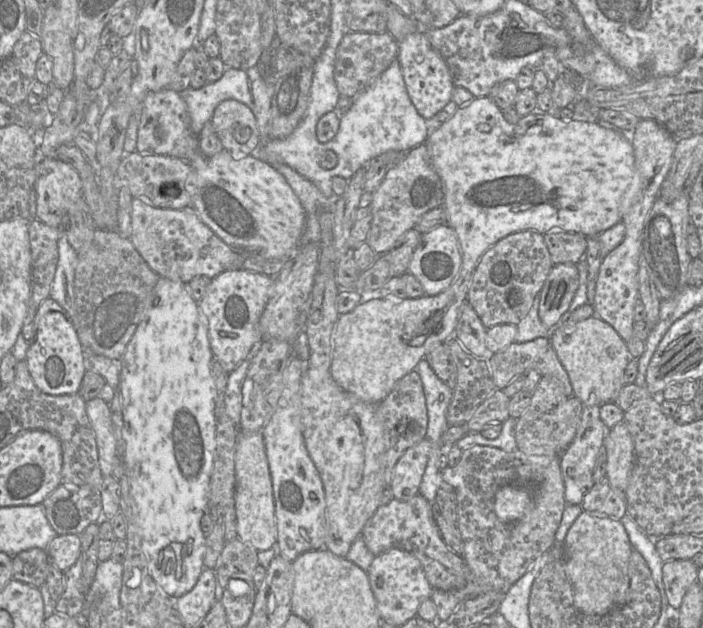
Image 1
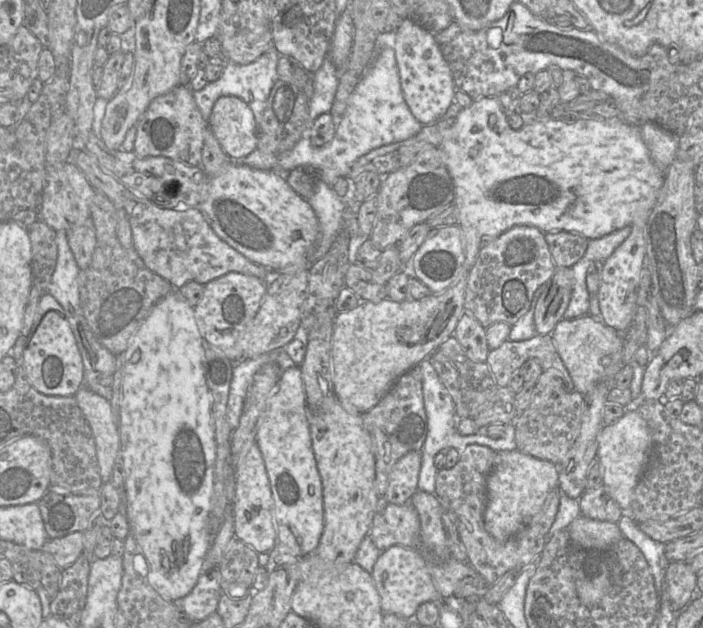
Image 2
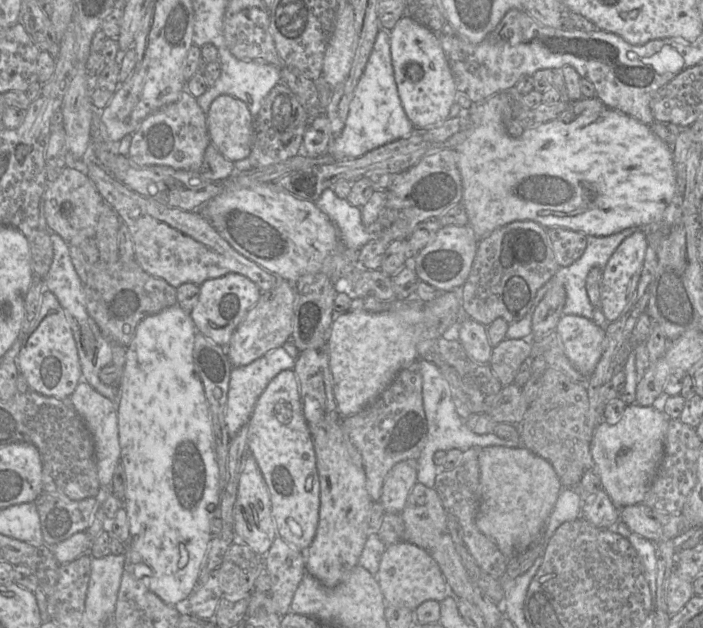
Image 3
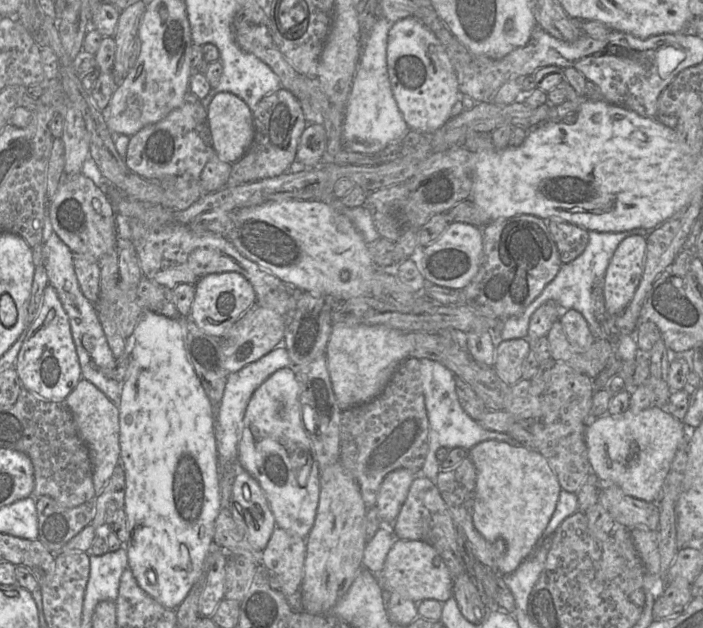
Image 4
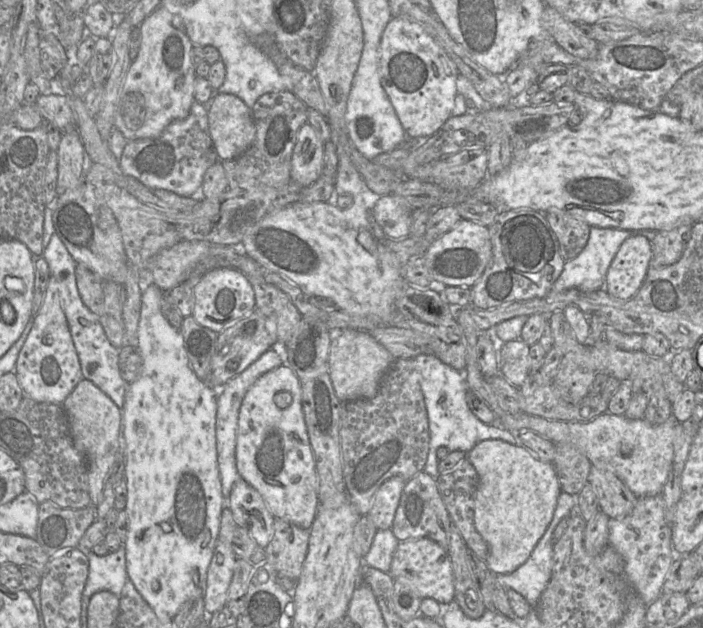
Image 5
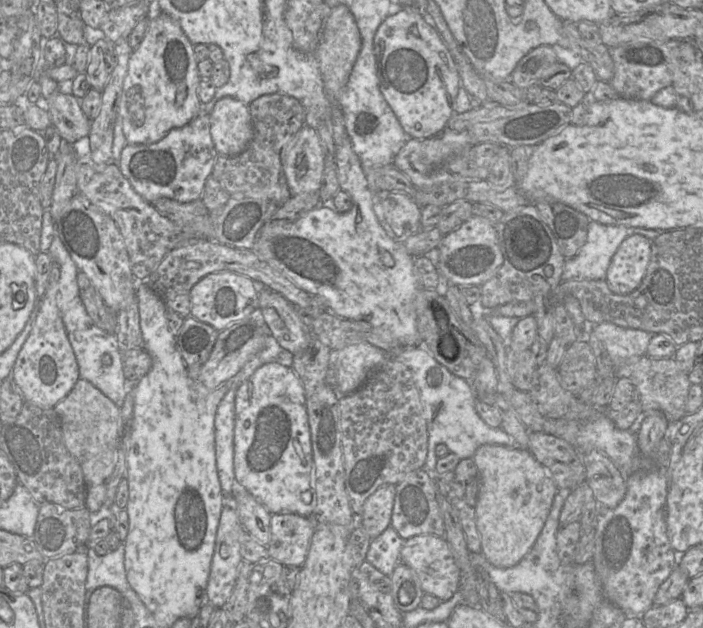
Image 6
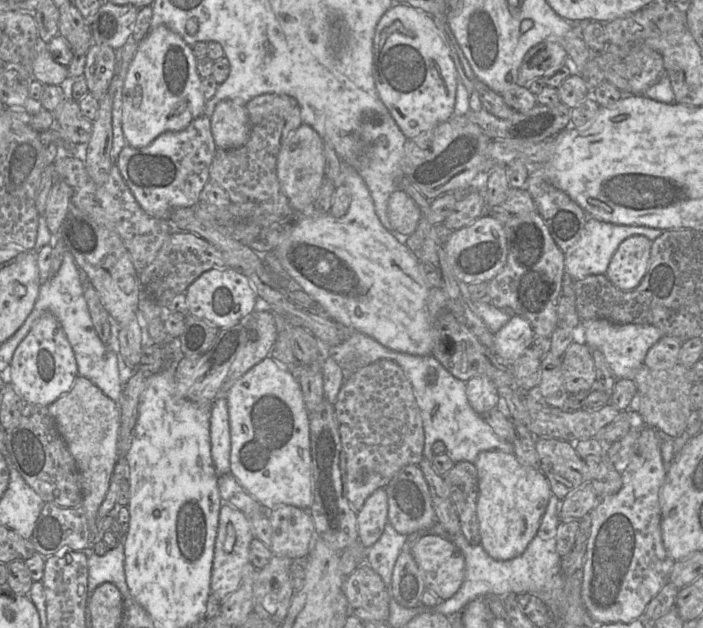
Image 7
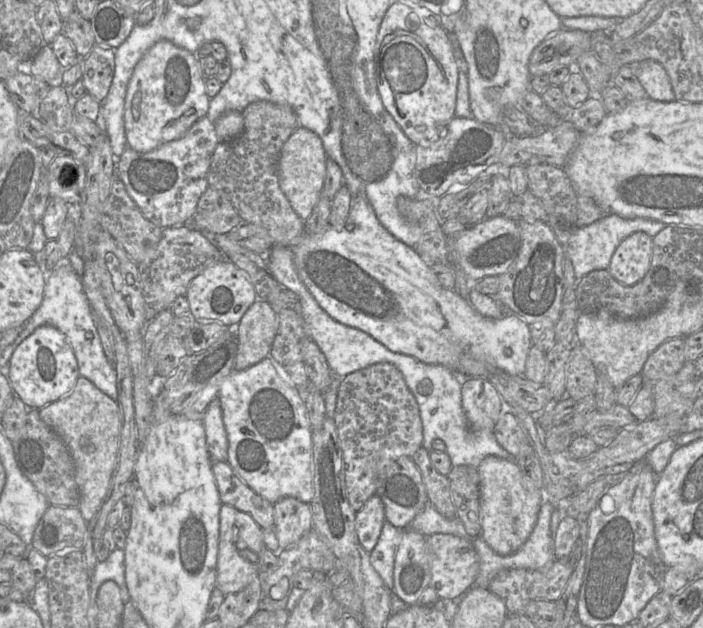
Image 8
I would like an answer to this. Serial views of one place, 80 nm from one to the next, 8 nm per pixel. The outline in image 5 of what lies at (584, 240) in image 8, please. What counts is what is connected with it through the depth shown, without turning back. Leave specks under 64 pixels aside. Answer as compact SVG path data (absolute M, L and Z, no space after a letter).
M591 226L586 246L576 257L565 262L564 268L552 285L550 292L556 293L569 288L578 288L586 292L591 292L605 288L608 268L623 241L632 234L643 235L652 241L657 232L654 230L625 230Z

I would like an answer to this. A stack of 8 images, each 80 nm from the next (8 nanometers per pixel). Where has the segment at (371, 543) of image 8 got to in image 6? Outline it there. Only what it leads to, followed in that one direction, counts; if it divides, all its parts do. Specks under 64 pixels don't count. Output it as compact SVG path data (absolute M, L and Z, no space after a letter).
M386 484L371 494L363 505L358 523L372 539L378 537L391 525L396 485Z

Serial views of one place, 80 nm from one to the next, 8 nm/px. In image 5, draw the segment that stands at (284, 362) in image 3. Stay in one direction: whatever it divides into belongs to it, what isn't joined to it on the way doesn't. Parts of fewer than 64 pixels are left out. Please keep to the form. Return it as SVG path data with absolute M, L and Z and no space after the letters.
M269 349L251 363L243 372L230 379L218 390L216 414L216 449L221 480L222 494L227 499L239 478L236 467L236 441L238 432L239 410L243 398L251 385L264 373L282 365L280 356L274 349Z

